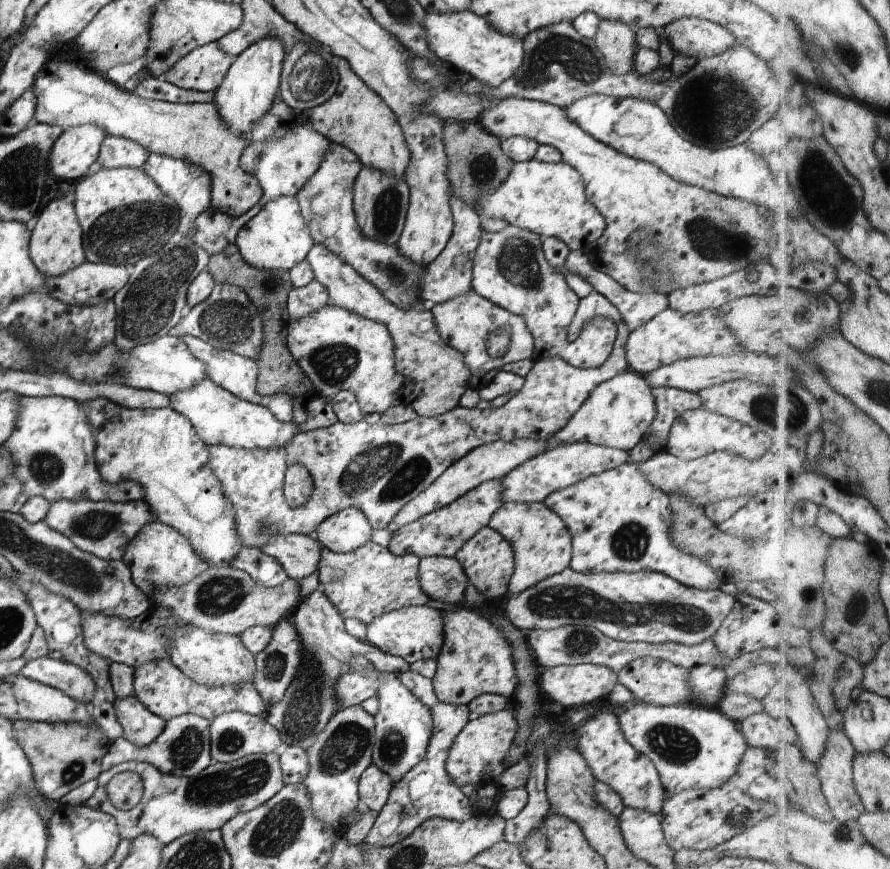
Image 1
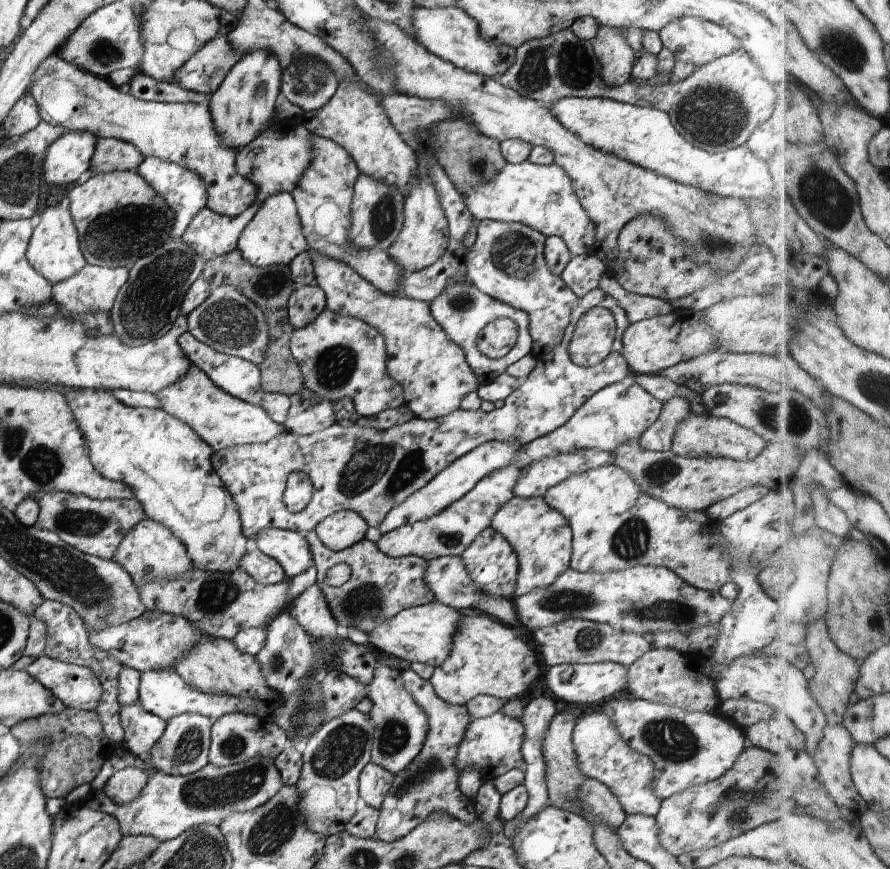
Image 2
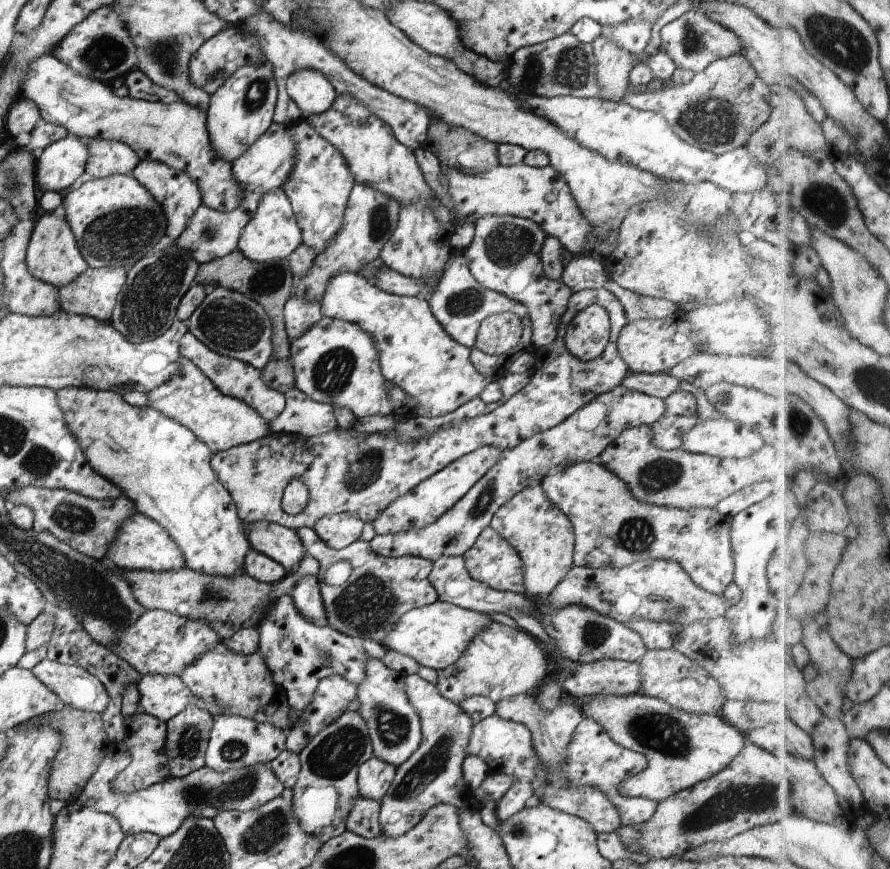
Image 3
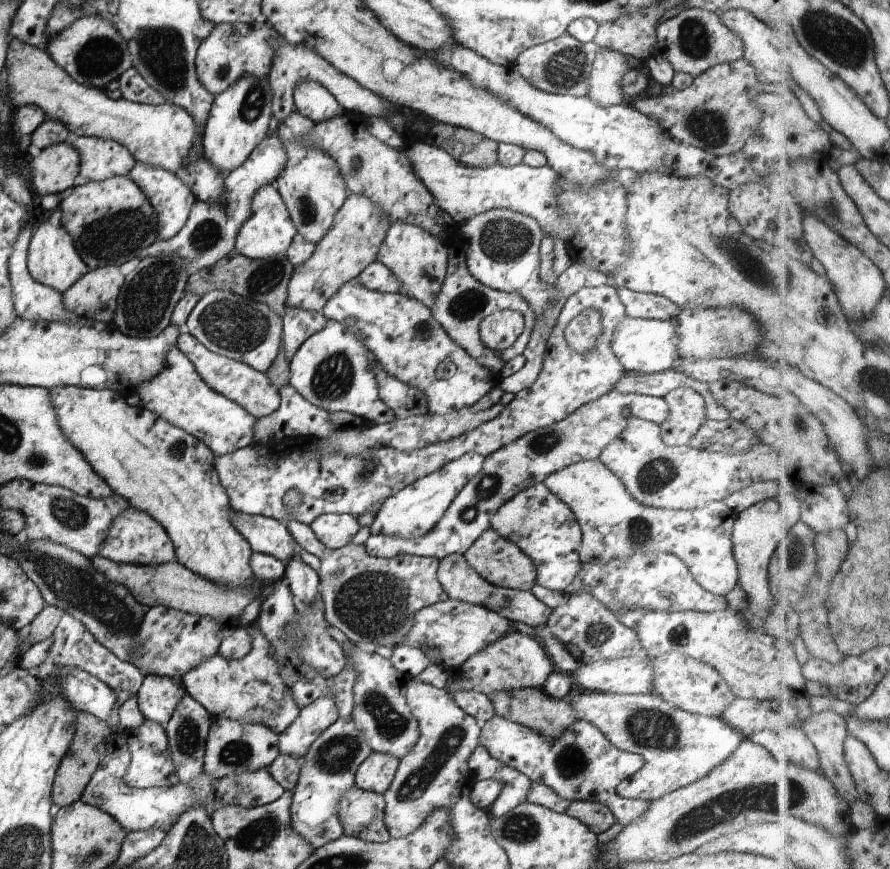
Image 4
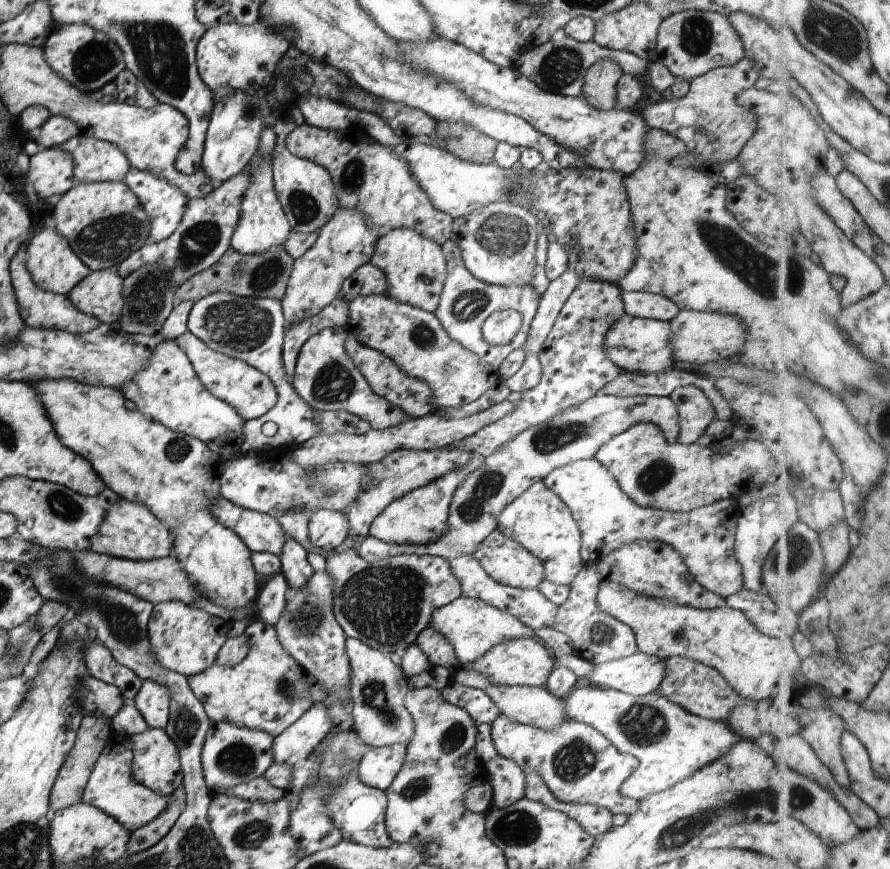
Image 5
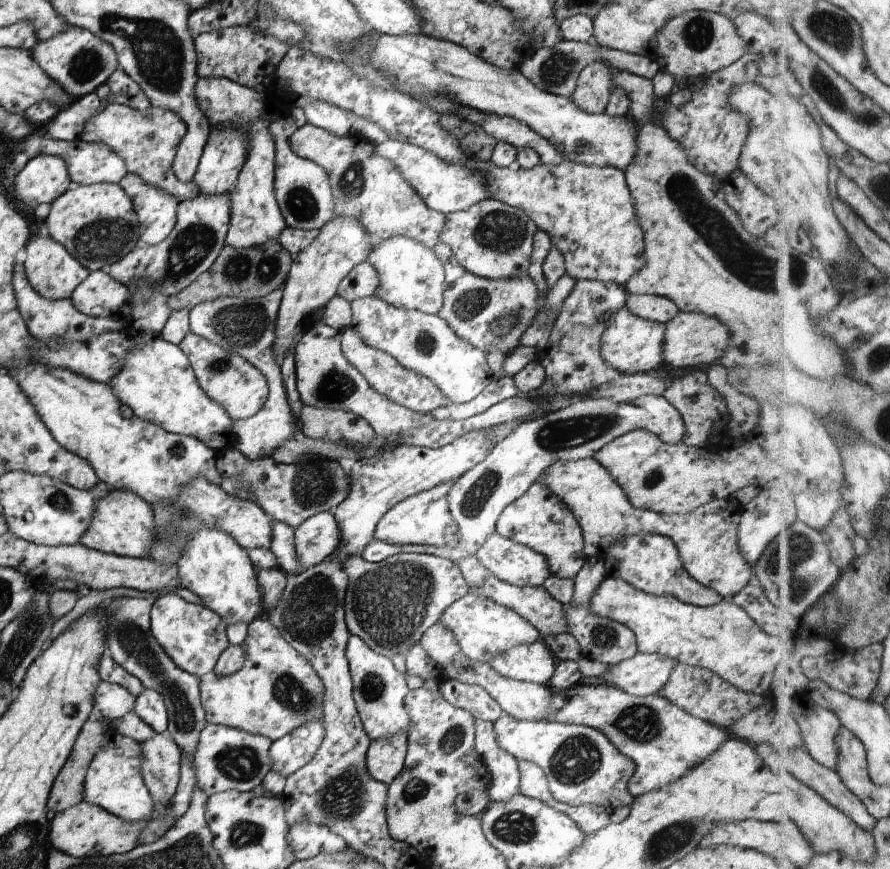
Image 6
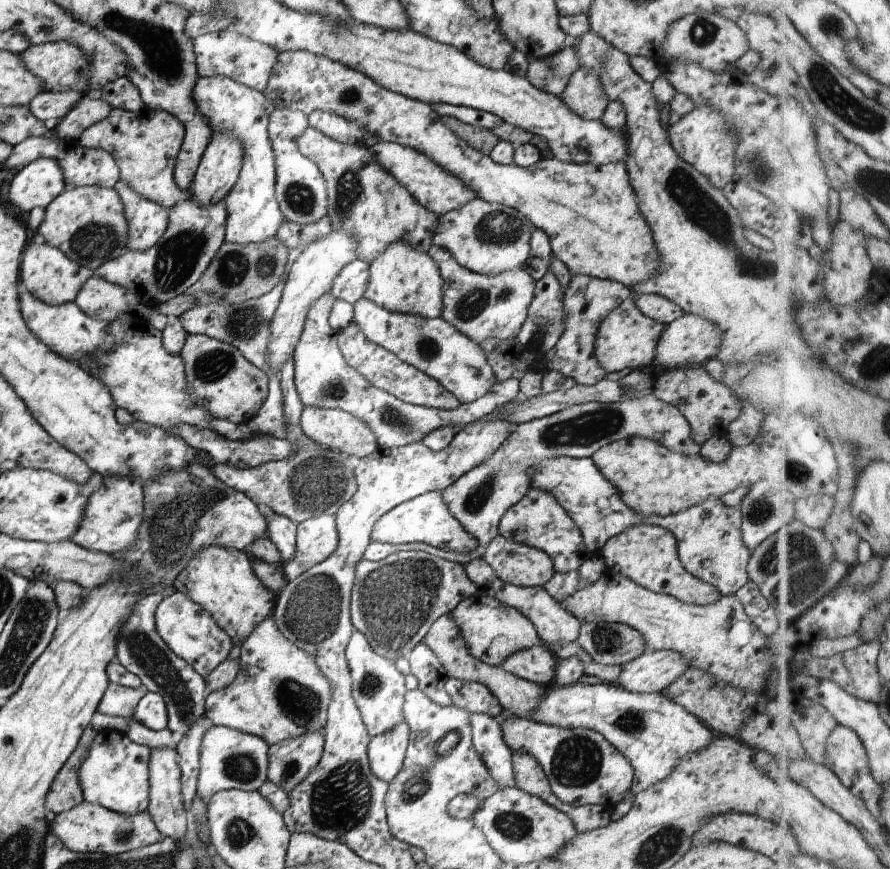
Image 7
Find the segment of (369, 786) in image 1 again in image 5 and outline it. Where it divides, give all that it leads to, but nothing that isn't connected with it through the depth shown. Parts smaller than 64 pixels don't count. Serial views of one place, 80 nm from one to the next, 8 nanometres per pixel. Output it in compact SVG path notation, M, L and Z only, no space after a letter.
M400 743L381 747L368 746L357 766L360 780L385 791L400 772L406 751L407 746Z

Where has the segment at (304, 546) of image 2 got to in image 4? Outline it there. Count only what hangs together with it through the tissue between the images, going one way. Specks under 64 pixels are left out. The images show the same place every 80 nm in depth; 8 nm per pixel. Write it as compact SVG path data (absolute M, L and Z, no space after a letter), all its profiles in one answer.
M231 510L232 526L248 541L251 550L275 556L287 565L296 550L296 542L286 524L272 517Z

